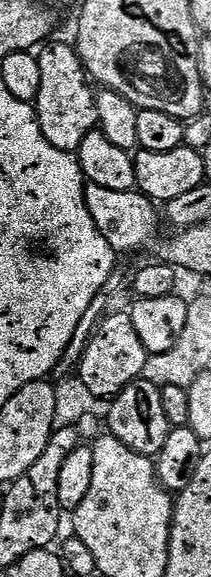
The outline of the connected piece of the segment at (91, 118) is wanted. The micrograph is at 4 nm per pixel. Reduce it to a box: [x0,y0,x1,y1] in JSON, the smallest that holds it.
[35,40,98,154]

